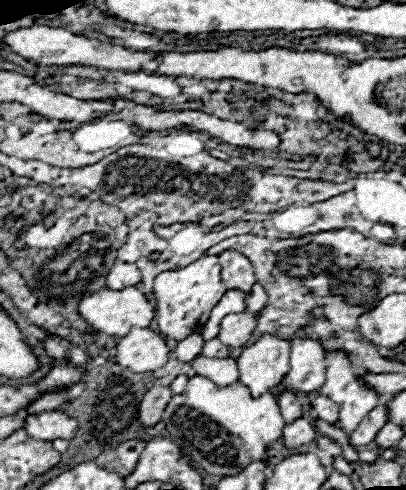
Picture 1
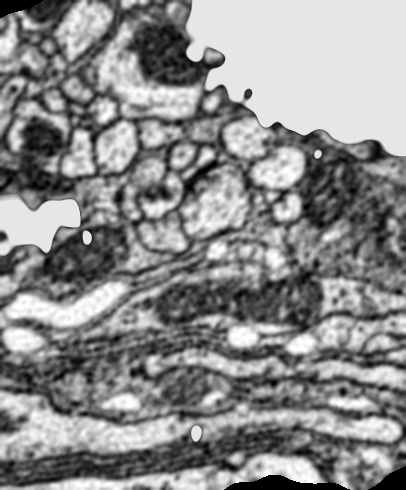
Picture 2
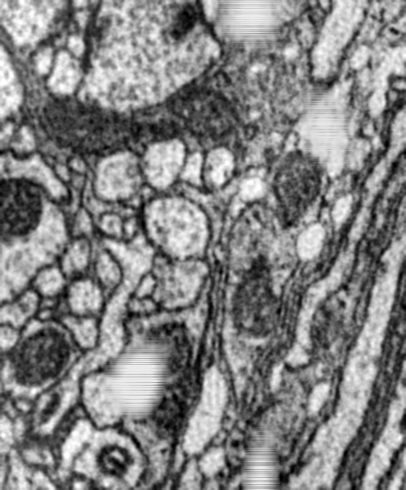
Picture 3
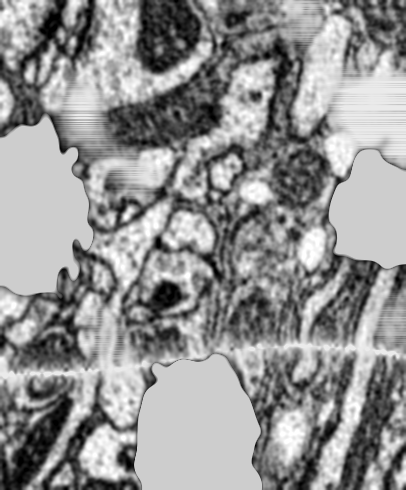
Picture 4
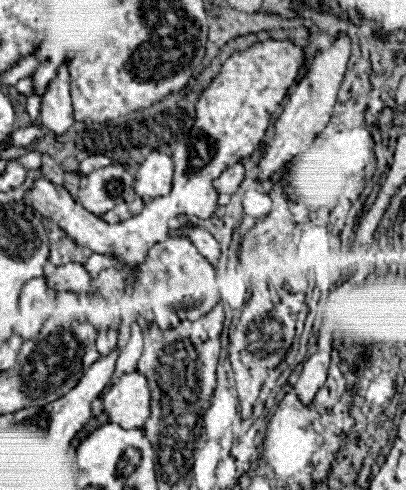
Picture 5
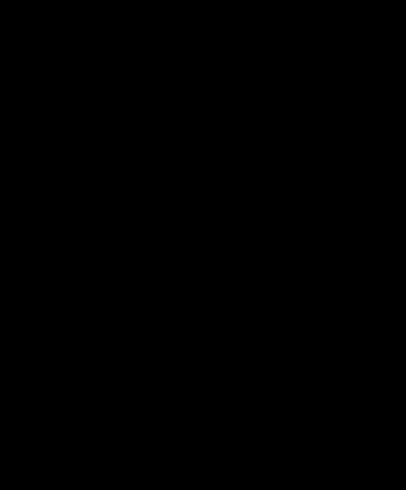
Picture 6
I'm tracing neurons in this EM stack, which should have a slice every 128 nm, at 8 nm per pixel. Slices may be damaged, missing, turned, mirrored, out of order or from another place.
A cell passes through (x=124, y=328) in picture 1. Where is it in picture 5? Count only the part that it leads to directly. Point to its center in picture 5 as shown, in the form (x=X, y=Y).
(x=154, y=178)

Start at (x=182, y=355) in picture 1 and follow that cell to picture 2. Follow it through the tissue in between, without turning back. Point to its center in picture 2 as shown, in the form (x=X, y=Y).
(x=207, y=154)

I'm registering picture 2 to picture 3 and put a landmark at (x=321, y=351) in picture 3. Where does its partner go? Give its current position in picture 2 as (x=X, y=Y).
(x=160, y=395)

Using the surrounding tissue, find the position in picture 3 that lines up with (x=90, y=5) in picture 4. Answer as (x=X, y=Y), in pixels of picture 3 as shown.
(x=100, y=6)

